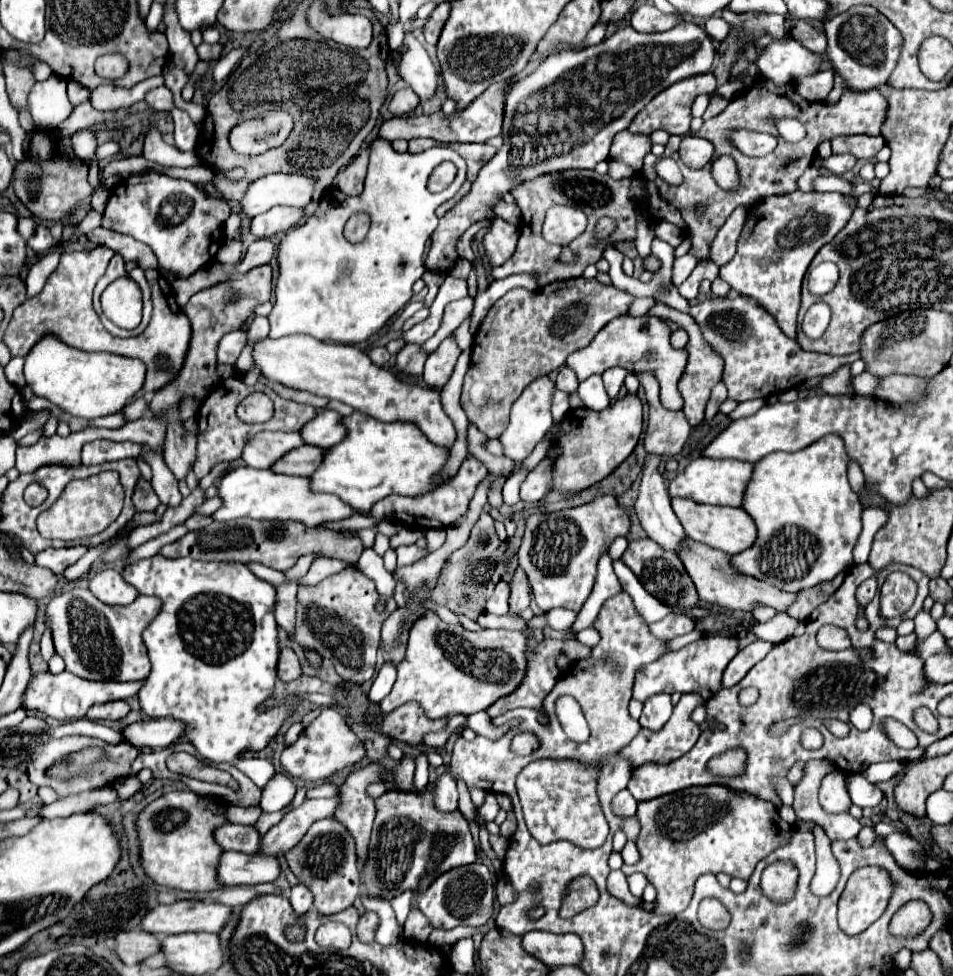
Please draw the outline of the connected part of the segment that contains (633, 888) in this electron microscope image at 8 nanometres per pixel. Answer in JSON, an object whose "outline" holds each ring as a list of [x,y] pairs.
{"outline":[[[636,872],[636,874],[628,876],[628,884],[630,884],[630,892],[632,892],[634,896],[642,896],[644,886],[648,884],[648,880],[646,880],[646,876],[644,876],[644,874]]]}

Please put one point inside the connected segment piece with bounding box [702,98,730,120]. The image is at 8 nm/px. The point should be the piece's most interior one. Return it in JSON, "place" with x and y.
{"place":[717,105]}

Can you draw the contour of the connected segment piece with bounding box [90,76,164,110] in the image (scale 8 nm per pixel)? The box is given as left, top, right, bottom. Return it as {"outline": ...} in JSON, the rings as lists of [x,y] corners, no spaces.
{"outline":[[[154,76],[154,78],[148,78],[148,80],[142,80],[138,82],[136,86],[132,88],[120,88],[120,86],[114,86],[114,84],[102,84],[98,88],[92,90],[90,94],[90,104],[96,108],[96,110],[118,110],[118,108],[130,108],[132,104],[144,100],[146,92],[150,88],[156,88],[156,86],[162,86],[162,78],[160,76]]]}

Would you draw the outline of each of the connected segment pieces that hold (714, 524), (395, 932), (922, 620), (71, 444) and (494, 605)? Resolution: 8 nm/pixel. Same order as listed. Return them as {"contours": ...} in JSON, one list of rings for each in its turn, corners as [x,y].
{"contours":[[[[672,498],[672,508],[678,516],[678,520],[684,526],[686,536],[690,536],[696,542],[702,542],[710,548],[722,550],[726,554],[738,554],[752,546],[756,526],[754,520],[742,510],[742,508],[728,508],[728,506],[708,506],[708,504],[696,504],[684,498]]],[[[362,892],[362,904],[366,910],[374,910],[378,912],[380,918],[379,928],[375,934],[375,940],[388,946],[396,944],[403,939],[402,930],[398,926],[394,910],[390,906],[390,902],[382,900],[382,898],[370,898]]],[[[922,610],[916,618],[914,618],[914,622],[916,622],[916,644],[914,644],[914,648],[910,650],[910,654],[918,654],[918,646],[920,646],[920,642],[924,640],[924,638],[928,638],[932,632],[936,632],[936,622],[932,620],[932,616],[930,616],[930,612],[926,612],[926,610]]],[[[86,428],[82,432],[74,432],[68,438],[58,434],[42,436],[32,446],[20,446],[16,450],[16,468],[20,474],[34,472],[46,464],[60,464],[60,466],[80,466],[80,448],[88,440],[98,440],[98,428]]],[[[500,580],[496,584],[492,596],[486,602],[486,612],[498,614],[498,616],[508,614],[508,598],[510,598],[510,588],[508,588],[508,584],[504,580]]]]}

